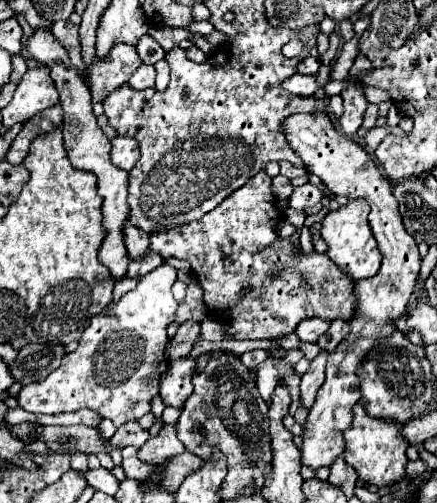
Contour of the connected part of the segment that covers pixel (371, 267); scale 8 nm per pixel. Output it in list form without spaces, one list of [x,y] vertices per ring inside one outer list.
[[[362,199],[350,201],[346,207],[340,207],[336,211],[330,211],[322,221],[322,237],[328,243],[326,255],[346,273],[350,273],[356,281],[374,277],[380,269],[380,251],[376,245],[376,239],[372,237],[372,231],[368,227],[368,213],[370,207]]]

